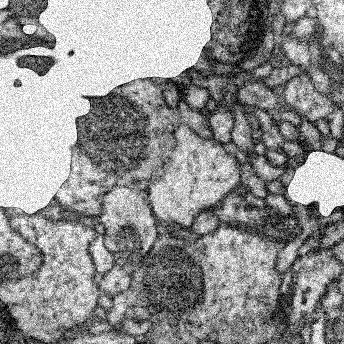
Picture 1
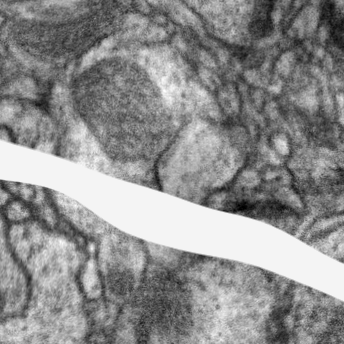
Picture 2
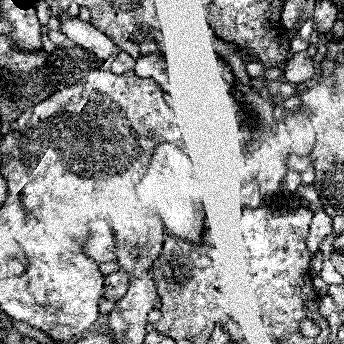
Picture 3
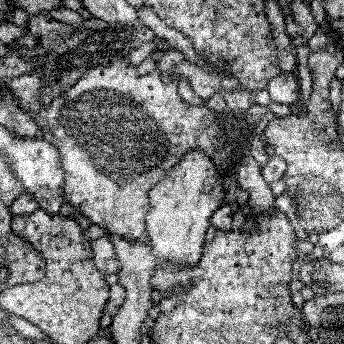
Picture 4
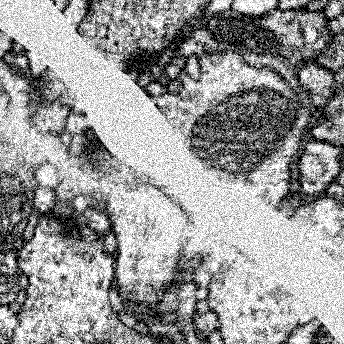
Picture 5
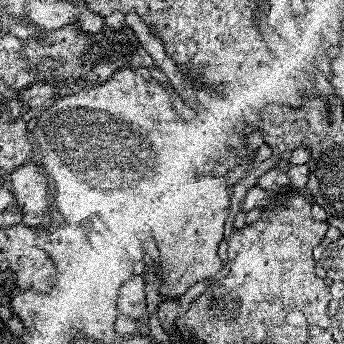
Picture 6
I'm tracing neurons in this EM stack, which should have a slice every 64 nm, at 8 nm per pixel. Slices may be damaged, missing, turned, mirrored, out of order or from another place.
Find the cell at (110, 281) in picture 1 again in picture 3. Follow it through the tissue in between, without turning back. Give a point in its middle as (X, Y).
(116, 283)

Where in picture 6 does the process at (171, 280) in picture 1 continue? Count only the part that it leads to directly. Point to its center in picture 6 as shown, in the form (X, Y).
(272, 273)

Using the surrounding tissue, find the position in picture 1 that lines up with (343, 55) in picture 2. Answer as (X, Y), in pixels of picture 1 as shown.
(335, 74)

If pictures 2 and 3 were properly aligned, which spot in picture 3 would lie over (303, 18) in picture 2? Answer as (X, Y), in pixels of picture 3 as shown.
(316, 20)

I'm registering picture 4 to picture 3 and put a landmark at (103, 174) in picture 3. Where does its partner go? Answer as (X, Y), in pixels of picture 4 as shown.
(122, 176)

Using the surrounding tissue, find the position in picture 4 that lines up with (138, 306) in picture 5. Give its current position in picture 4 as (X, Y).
(173, 284)

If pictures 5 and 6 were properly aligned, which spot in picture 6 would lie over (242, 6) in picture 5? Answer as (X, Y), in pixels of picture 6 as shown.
(100, 26)

